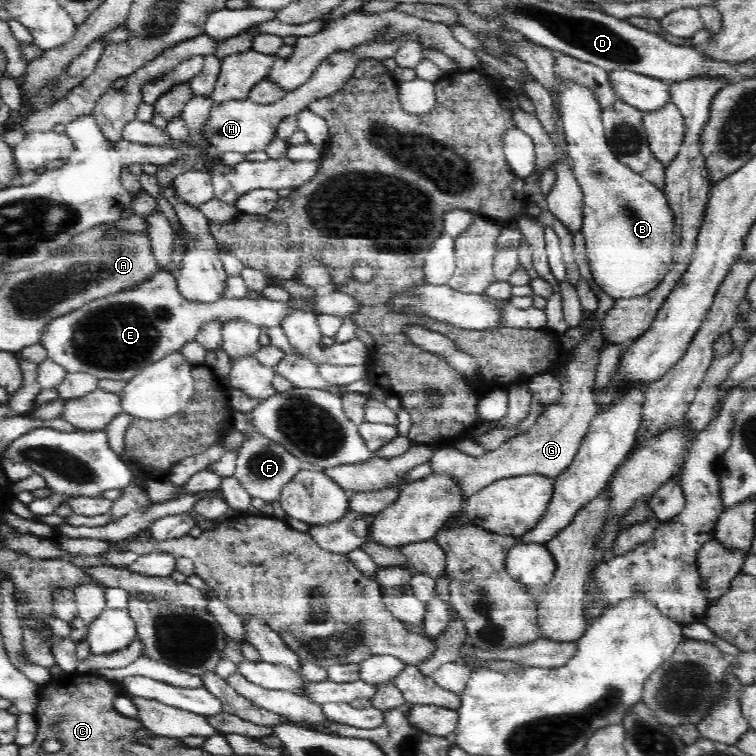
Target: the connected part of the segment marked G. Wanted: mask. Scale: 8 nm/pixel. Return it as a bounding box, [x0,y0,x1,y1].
[430,329,605,498]

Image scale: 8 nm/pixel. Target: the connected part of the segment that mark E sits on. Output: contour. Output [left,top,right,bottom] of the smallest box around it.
[40,269,362,382]

